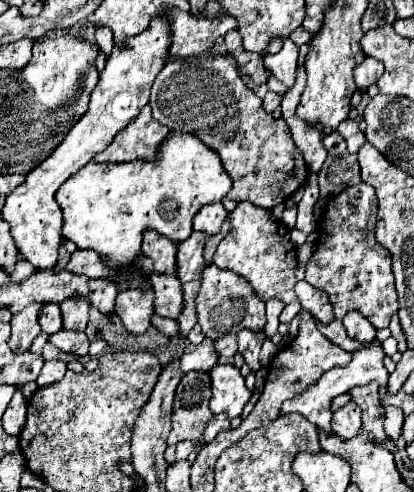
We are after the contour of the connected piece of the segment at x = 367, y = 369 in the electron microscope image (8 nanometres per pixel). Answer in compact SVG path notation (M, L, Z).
M380 341L370 343L368 347L356 351L352 355L352 361L346 367L340 367L340 369L334 369L334 371L326 371L326 375L322 375L322 379L318 379L318 383L314 383L314 387L308 387L302 395L296 395L294 399L286 401L282 405L282 413L300 413L308 421L316 423L324 433L332 433L332 427L330 427L330 419L332 419L330 401L336 395L348 393L352 387L364 387L364 385L370 385L370 383L378 383L380 387L386 385L388 383L388 371L384 367L384 357L386 357L386 353L382 349L382 343Z

